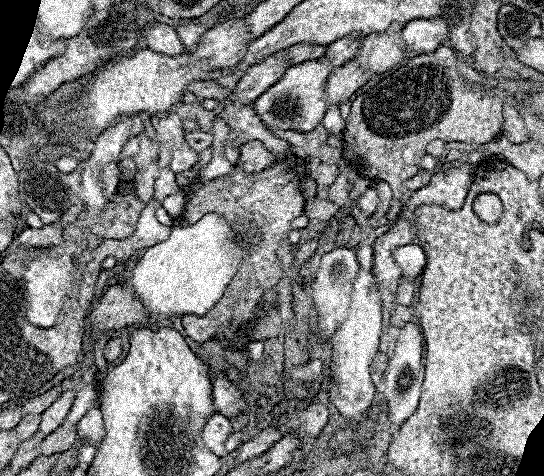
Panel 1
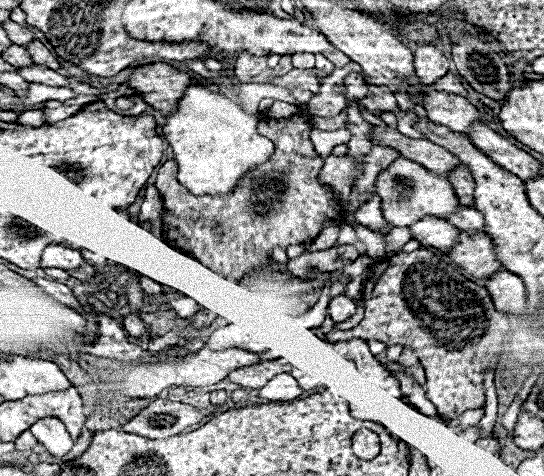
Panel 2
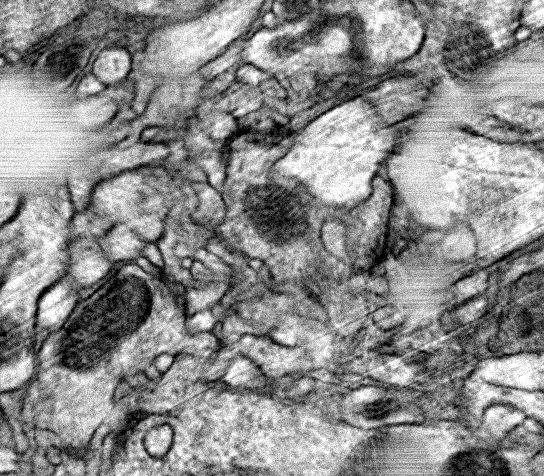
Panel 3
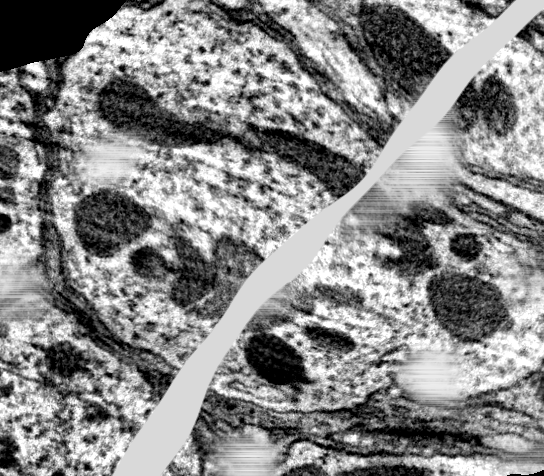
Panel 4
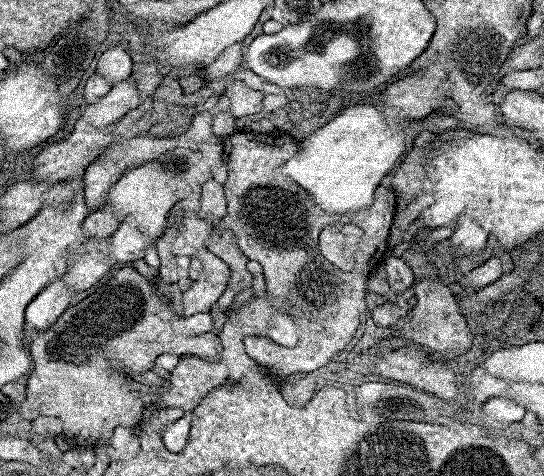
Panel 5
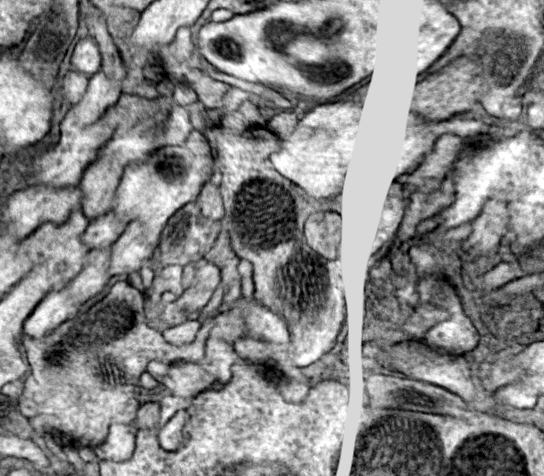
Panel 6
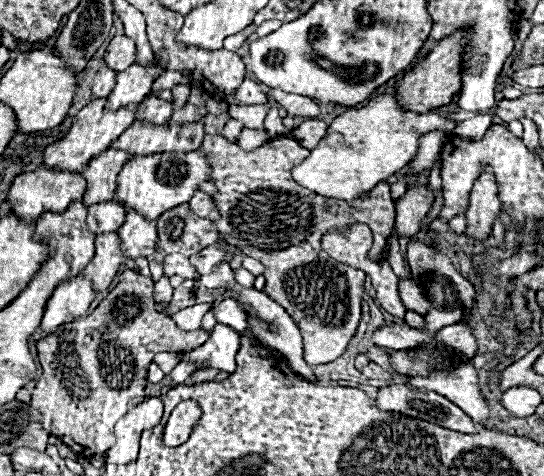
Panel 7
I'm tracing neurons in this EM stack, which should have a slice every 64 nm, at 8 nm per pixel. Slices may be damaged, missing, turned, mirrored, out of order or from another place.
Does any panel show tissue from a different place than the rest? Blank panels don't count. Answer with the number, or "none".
4

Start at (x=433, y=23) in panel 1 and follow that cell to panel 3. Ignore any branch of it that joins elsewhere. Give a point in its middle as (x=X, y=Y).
(x=56, y=306)

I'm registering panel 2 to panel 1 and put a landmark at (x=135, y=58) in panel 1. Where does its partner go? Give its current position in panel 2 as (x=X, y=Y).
(x=396, y=46)

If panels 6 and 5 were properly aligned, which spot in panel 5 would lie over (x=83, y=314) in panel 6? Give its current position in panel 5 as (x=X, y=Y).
(x=87, y=301)

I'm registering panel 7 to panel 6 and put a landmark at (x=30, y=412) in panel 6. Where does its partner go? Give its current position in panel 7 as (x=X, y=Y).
(x=43, y=419)

